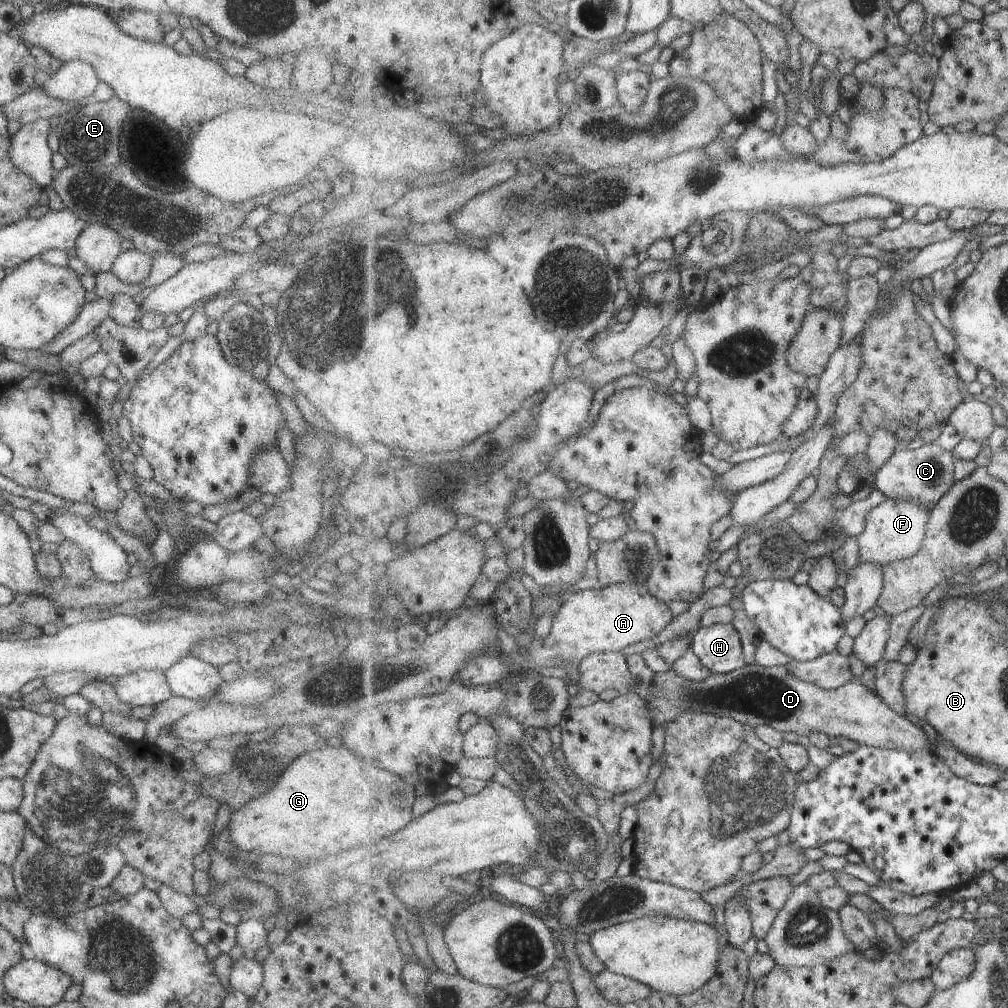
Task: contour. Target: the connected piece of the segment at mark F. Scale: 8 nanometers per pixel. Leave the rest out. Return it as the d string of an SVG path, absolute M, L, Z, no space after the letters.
M887 499L869 512L865 532L857 537L860 563L882 567L915 556L923 548L931 509L904 500Z

